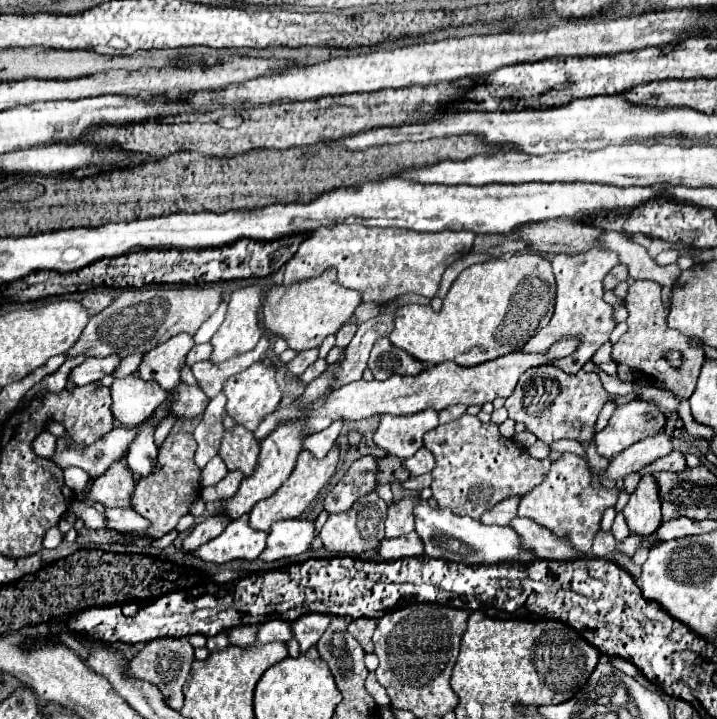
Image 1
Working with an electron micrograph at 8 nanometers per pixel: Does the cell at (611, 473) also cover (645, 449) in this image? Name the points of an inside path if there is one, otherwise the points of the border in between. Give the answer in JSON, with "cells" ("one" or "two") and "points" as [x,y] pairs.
{"cells":"one","points":[[628,461]]}

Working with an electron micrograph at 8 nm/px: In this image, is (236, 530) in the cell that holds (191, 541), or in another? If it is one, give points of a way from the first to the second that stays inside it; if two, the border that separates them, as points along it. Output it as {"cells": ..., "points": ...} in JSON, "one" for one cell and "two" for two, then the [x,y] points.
{"cells":"two","points":[[192,551],[222,534],[226,526],[230,524],[231,519]]}

